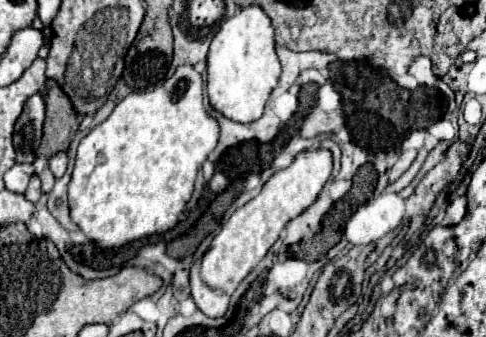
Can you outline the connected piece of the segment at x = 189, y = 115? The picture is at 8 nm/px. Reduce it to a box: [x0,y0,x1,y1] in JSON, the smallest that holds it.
[68,66,220,250]

